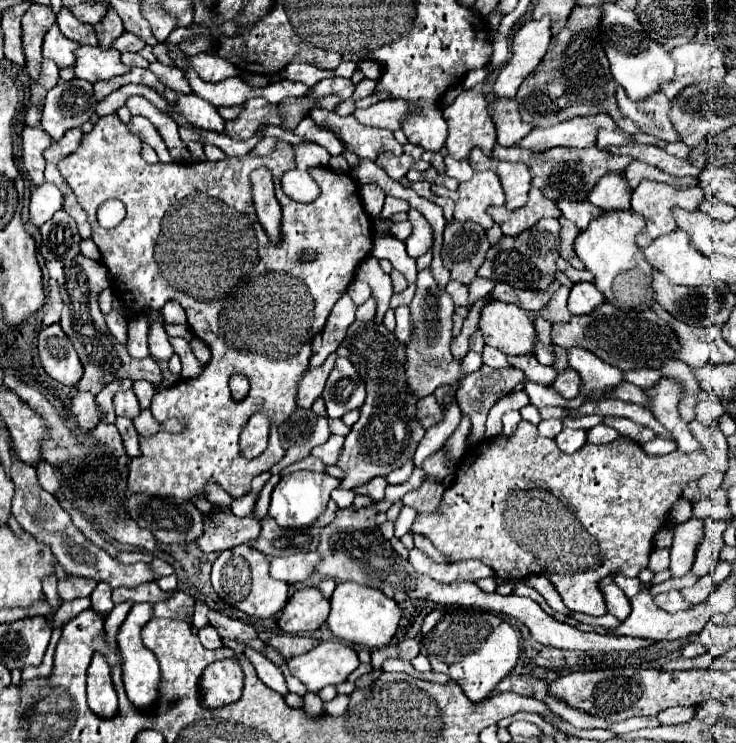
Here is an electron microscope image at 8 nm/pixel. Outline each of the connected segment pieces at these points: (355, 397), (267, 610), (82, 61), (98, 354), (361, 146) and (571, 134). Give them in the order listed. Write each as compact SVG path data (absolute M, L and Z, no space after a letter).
M338 358L322 394L328 416L342 418L344 412L360 408L364 404L364 398L364 382L358 376L356 368L346 358Z
M236 546L232 550L220 552L212 566L212 586L216 594L230 606L242 610L248 616L270 618L276 616L288 602L288 584L274 580L268 572L268 558L252 546Z
M80 46L76 50L76 78L82 78L86 82L100 82L100 80L110 80L114 76L126 74L130 66L124 66L120 62L120 52L110 48L110 50L100 50L94 46Z
M78 254L70 262L60 262L60 260L46 262L46 268L48 268L50 278L54 278L58 282L60 296L64 300L60 326L66 332L66 336L72 340L72 344L80 356L80 362L84 366L84 376L76 384L76 388L98 394L104 384L108 384L112 380L122 380L122 378L148 380L154 386L158 386L160 384L160 368L158 368L156 360L150 356L142 358L142 360L134 360L128 354L126 346L122 346L106 328L104 314L98 308L98 296L104 288L110 286L108 268L96 260L82 256L82 254Z
M312 110L310 118L320 128L330 128L336 138L346 146L346 150L354 152L358 158L376 160L382 152L392 152L396 156L404 154L402 146L396 142L394 134L390 130L382 128L368 128L360 124L352 116L338 116L330 110Z
M606 114L572 118L572 120L560 122L556 126L534 128L526 138L522 138L518 142L518 146L528 148L532 152L550 150L550 148L556 148L556 146L568 146L568 148L596 146L596 130L598 128L612 130L612 128L616 128L616 124Z

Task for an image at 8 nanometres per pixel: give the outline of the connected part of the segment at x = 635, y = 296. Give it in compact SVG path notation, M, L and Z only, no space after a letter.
M632 210L626 212L606 212L578 234L574 250L584 262L586 270L594 274L594 286L604 294L608 302L620 306L622 310L644 312L654 304L652 274L654 266L644 258L642 248L636 246L636 236L644 230L644 218Z

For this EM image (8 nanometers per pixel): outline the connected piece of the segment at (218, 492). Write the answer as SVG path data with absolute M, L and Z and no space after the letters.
M210 484L210 486L206 488L206 494L208 494L208 492L212 492L212 496L208 496L208 500L210 500L212 504L216 504L218 508L224 508L224 510L230 510L230 508L232 508L232 498L230 498L220 486Z

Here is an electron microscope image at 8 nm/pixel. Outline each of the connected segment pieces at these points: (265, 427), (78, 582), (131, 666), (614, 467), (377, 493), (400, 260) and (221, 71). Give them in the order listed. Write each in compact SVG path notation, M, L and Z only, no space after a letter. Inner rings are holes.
M264 412L252 414L240 436L240 450L246 458L256 458L266 450L270 434L270 418Z
M70 576L64 582L58 582L58 594L62 598L62 602L72 602L76 598L84 598L90 596L92 590L96 588L96 580L88 580L88 578L76 578Z
M135 603L128 612L128 618L120 626L120 632L118 632L118 650L120 650L120 666L122 666L124 688L126 688L128 700L140 710L148 710L148 708L152 708L152 704L156 704L158 684L160 684L158 660L150 650L144 648L144 644L140 640L140 630L150 618L152 618L152 604Z
M522 420L510 438L500 434L498 438L484 440L466 452L458 466L454 484L446 488L442 496L440 510L434 514L418 514L412 524L412 532L426 536L434 548L448 558L448 562L474 558L490 566L502 580L524 580L534 574L544 574L570 610L590 616L604 616L608 610L598 582L604 576L614 574L634 578L648 566L648 558L654 548L654 536L666 524L670 524L668 514L682 496L682 484L702 478L706 472L708 458L704 452L682 454L676 450L666 456L646 456L642 448L628 438L618 438L602 446L584 444L574 454L564 454L554 440L540 436L534 424ZM532 486L540 486L540 490L548 490L556 502L564 502L564 506L572 510L572 518L584 526L584 534L592 534L592 538L596 538L596 566L588 566L588 570L576 570L576 574L556 574L556 570L544 570L544 566L536 562L536 554L528 554L524 546L516 546L516 542L508 538L508 530L504 530L504 502L508 502L508 494L516 494L516 490L532 490Z
M374 478L372 482L368 482L366 486L356 488L354 492L356 492L356 494L366 494L366 496L370 496L374 502L380 502L380 500L384 498L384 490L386 490L386 486L388 486L386 478Z
M378 236L372 242L372 256L388 258L396 270L400 270L410 284L416 282L416 260L406 254L404 242L392 236Z
M202 52L202 54L190 56L188 60L204 82L220 82L220 80L226 80L230 76L238 76L236 66L232 66L232 62L228 62L216 54Z

